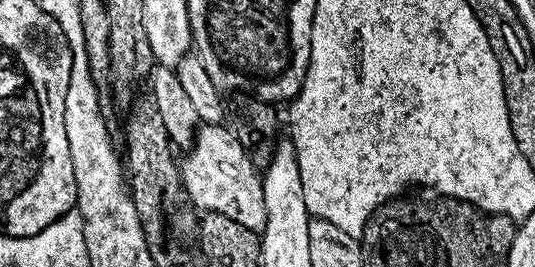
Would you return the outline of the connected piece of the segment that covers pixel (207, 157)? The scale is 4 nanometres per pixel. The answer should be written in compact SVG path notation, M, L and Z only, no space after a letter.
M209 123L200 125L186 153L179 166L182 189L199 208L198 211L230 217L243 228L257 233L265 229L262 177L230 127Z

